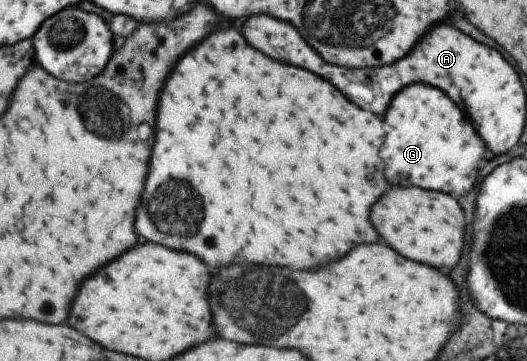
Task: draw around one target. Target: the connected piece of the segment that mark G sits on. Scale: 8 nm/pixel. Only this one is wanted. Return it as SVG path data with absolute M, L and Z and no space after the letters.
M421 83L409 84L409 87L401 89L389 105L389 111L385 115L385 129L387 129L387 135L379 155L385 161L385 175L389 183L435 189L435 191L451 193L453 197L467 195L473 189L479 173L481 157L485 155L487 149L483 145L483 151L481 151L481 141L473 125L457 105L453 107L453 101L441 89L435 89L431 85L421 85Z

